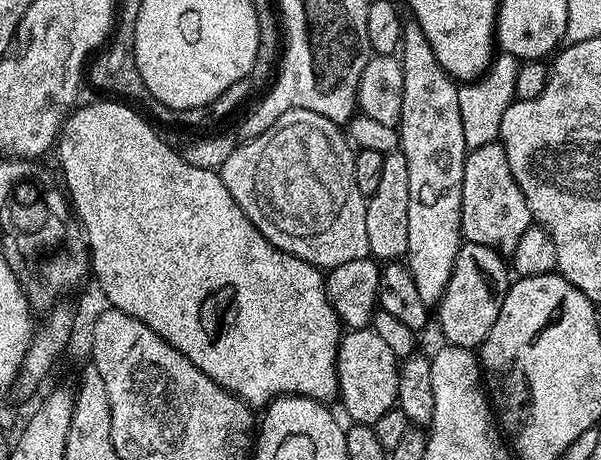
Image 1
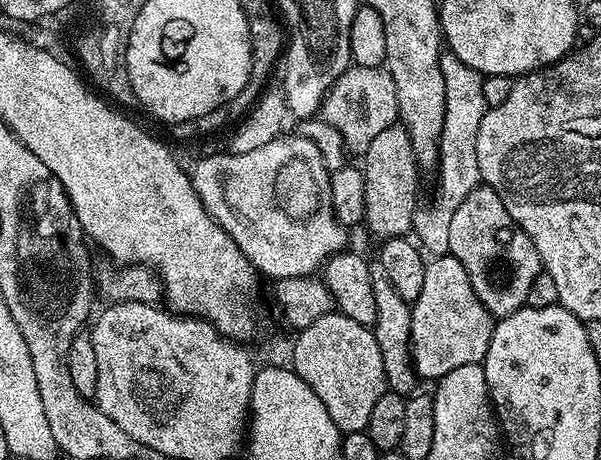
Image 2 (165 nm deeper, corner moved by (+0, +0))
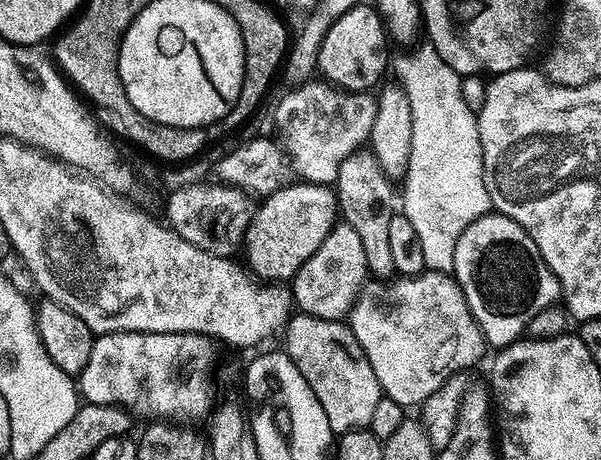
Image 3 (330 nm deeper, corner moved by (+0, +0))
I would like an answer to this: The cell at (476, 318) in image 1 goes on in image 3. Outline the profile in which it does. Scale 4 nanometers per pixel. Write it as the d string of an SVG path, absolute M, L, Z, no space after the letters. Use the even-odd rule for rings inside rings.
M425 270L418 276L397 279L392 286L392 289L388 289L388 286L380 282L365 283L352 305L350 327L378 378L381 393L399 404L419 406L445 380L463 373L463 368L474 367L483 358L486 351L484 335L480 333L476 319L470 314L470 306L455 276L446 272Z

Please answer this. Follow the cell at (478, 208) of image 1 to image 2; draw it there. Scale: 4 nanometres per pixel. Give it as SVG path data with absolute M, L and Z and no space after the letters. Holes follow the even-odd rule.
M478 186L466 194L466 202L454 210L450 218L448 252L466 266L474 294L478 294L482 306L486 306L494 318L509 316L525 307L534 278L542 274L540 255L538 250L534 250L534 242L530 242L510 214L506 214L502 198L498 198L495 190L487 186Z

